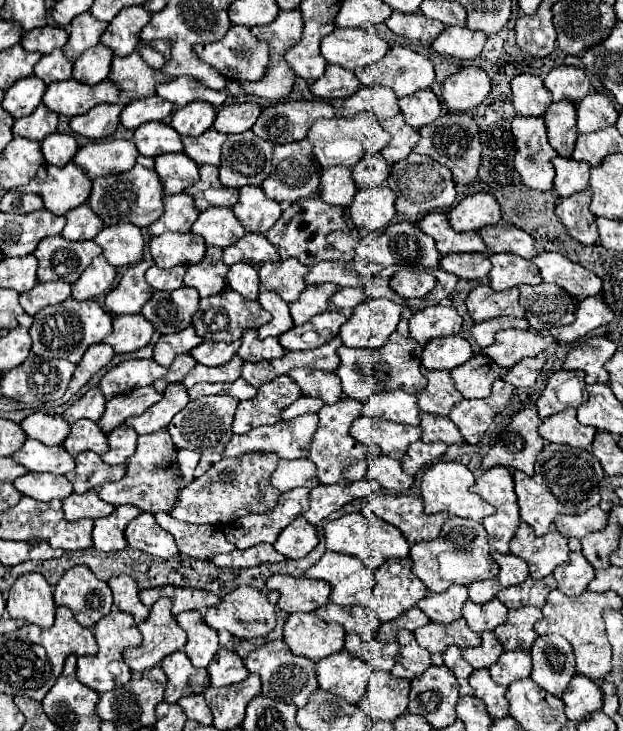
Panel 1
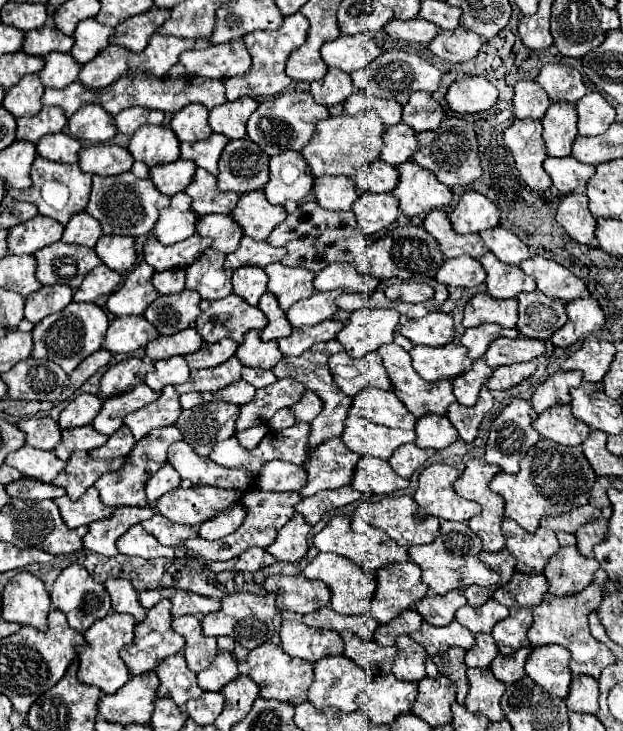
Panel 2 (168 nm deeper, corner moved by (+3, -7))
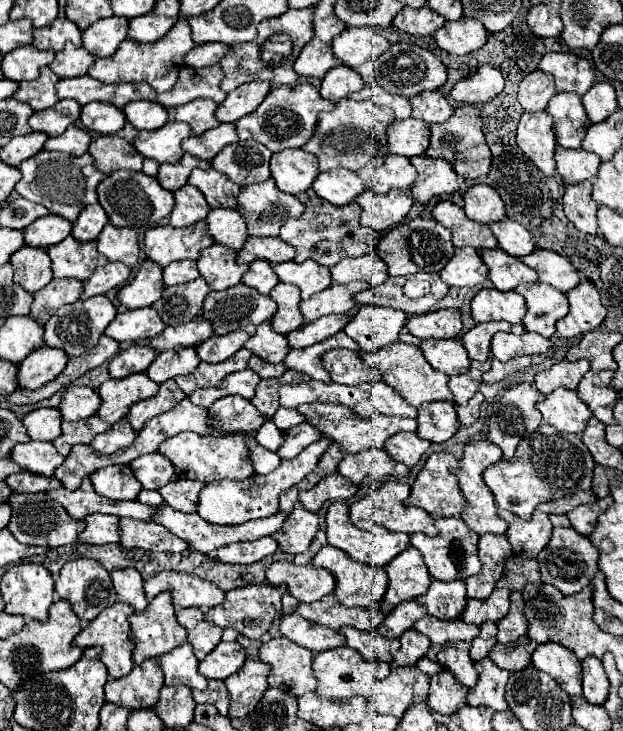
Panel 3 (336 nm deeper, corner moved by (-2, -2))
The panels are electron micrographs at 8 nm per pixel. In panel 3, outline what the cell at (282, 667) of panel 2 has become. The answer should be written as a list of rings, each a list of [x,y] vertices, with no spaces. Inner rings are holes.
[[[283,636],[263,642],[259,648],[259,660],[271,666],[267,678],[271,688],[279,688],[297,698],[317,688],[317,678],[311,670],[313,652]]]

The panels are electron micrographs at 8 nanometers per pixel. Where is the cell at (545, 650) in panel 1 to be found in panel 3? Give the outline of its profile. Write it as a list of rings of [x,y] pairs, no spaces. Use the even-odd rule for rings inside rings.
[[[555,642],[539,644],[533,652],[533,666],[557,680],[569,696],[581,696],[581,662],[569,648]]]

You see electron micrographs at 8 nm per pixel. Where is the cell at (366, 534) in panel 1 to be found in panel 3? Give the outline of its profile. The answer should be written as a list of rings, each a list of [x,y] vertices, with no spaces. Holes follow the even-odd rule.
[[[333,502],[329,506],[329,510],[327,510],[327,542],[331,546],[347,552],[353,560],[363,562],[363,564],[371,564],[371,566],[385,566],[395,556],[399,556],[399,552],[403,552],[405,548],[409,548],[409,536],[407,534],[395,534],[395,532],[389,532],[383,526],[377,526],[375,534],[357,528],[349,520],[349,506],[341,504],[341,502]]]

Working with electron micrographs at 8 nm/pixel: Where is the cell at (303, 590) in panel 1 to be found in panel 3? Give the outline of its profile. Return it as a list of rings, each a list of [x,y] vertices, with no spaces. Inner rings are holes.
[[[275,562],[267,570],[267,582],[271,586],[285,584],[289,594],[299,602],[315,602],[335,590],[335,578],[311,564],[295,566],[291,562]]]

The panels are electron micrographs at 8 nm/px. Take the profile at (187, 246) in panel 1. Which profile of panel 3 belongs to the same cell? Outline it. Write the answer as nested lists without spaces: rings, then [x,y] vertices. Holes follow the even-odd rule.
[[[197,222],[191,228],[173,228],[173,226],[157,226],[145,232],[145,254],[149,260],[157,262],[159,266],[169,266],[175,260],[191,258],[195,260],[199,252],[213,244],[211,236],[207,234],[207,224]]]

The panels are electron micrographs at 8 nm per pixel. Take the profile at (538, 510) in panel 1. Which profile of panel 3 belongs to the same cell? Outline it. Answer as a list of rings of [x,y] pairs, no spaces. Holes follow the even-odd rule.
[[[543,422],[535,434],[521,440],[513,460],[501,460],[489,466],[483,472],[483,480],[495,494],[495,504],[499,508],[509,510],[523,520],[531,520],[537,504],[591,490],[593,468],[595,460],[579,434],[563,434]]]

